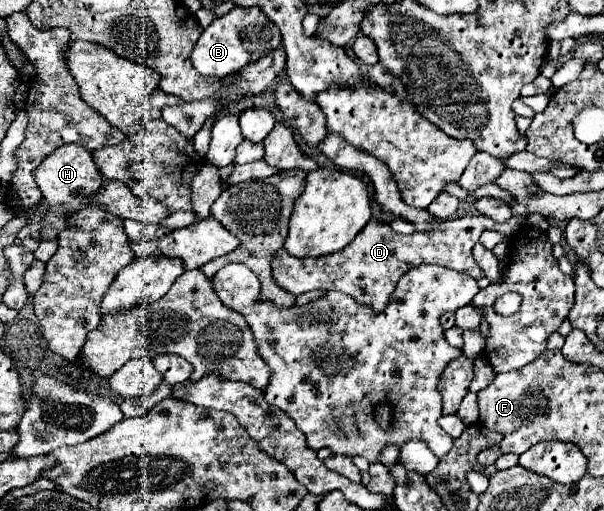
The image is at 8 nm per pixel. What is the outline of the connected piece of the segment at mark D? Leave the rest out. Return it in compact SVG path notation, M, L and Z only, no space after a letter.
M463 216L455 220L439 222L433 230L415 232L403 236L391 230L387 222L369 220L369 226L357 234L357 238L337 254L327 254L321 258L293 258L285 248L275 254L271 262L271 274L277 286L299 296L309 290L339 290L353 296L361 304L369 304L375 310L383 310L403 274L413 266L437 264L457 272L465 272L471 278L483 278L481 268L473 260L473 246L479 242L481 232L485 230L505 230L505 234L515 234L523 224L523 218L513 216L511 220L497 224L485 216Z

